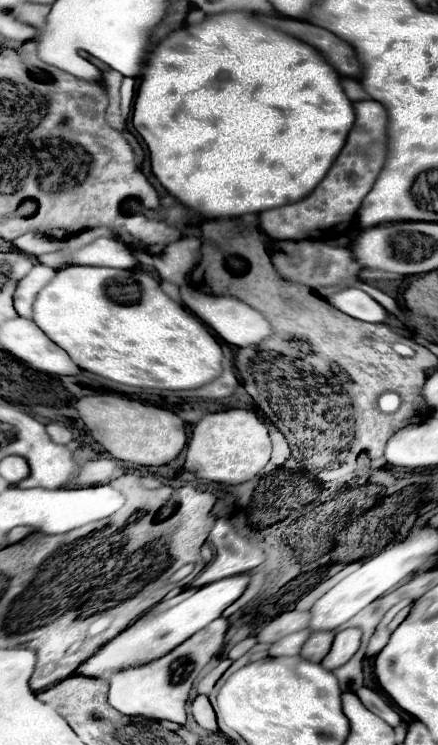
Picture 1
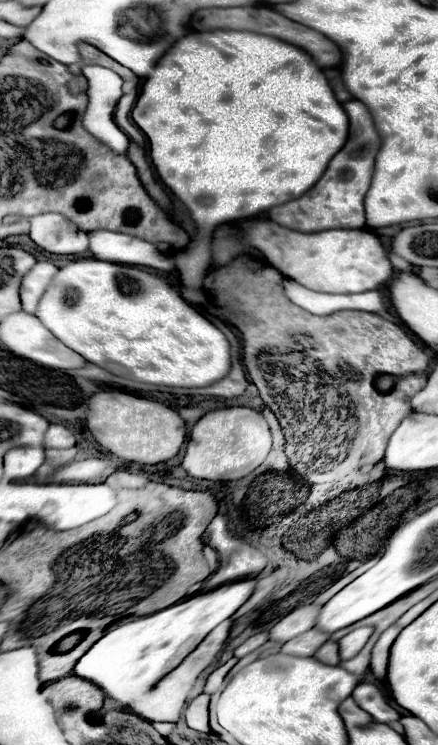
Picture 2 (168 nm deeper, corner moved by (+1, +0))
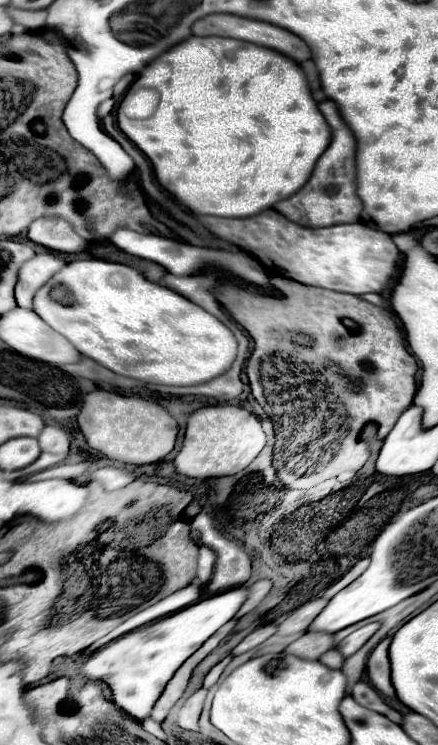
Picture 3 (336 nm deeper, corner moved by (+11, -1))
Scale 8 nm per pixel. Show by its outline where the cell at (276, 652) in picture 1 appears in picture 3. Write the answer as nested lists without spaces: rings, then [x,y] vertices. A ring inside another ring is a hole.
[[[306,632],[304,636],[290,642],[284,652],[292,654],[292,656],[298,656],[298,658],[306,658],[306,660],[318,660],[324,652],[328,652],[334,646],[336,646],[336,642],[334,642],[332,634]]]

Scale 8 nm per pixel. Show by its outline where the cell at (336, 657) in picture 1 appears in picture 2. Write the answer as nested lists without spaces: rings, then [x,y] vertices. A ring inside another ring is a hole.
[[[360,627],[352,633],[348,633],[346,637],[342,637],[340,639],[340,657],[342,657],[342,661],[356,657],[360,653],[360,649],[366,645],[366,641],[370,639],[372,631],[374,631],[374,627]]]

